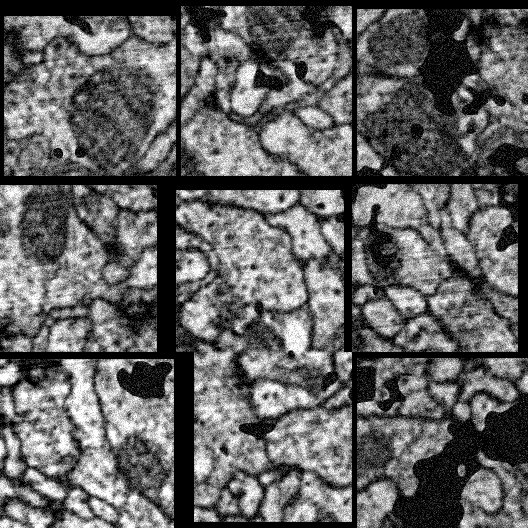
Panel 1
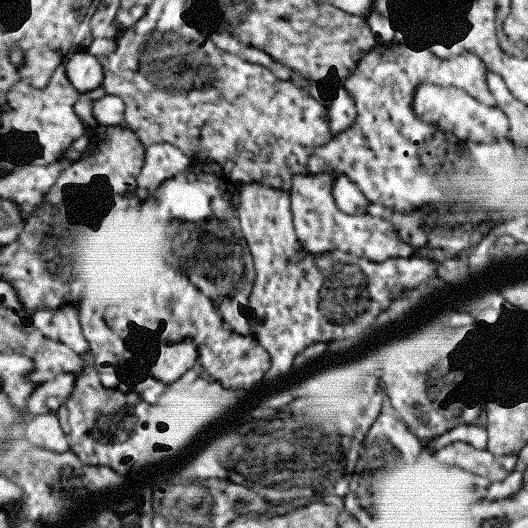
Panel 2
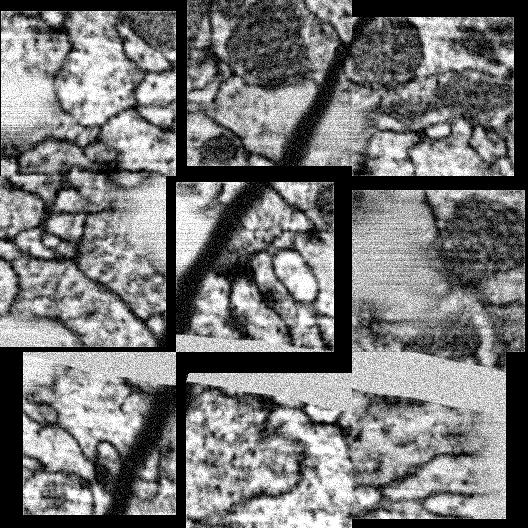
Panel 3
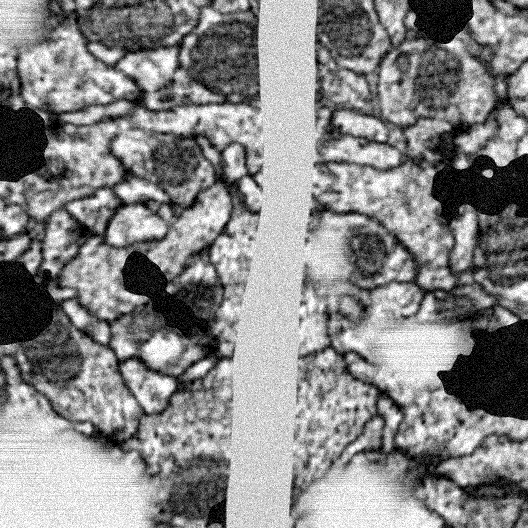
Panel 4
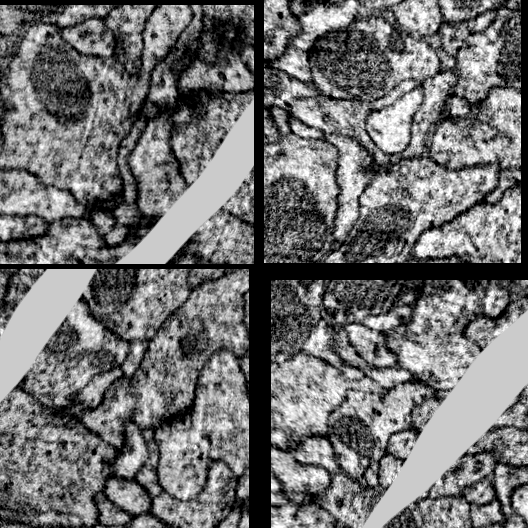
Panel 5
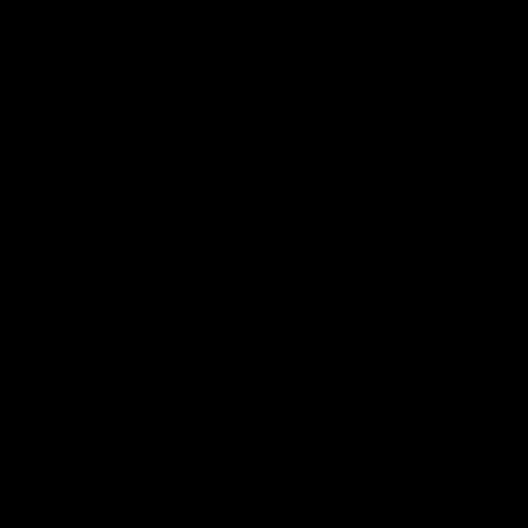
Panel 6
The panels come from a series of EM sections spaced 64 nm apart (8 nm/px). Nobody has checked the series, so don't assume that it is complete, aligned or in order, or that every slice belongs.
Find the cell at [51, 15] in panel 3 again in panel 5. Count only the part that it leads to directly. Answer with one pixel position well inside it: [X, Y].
[495, 303]

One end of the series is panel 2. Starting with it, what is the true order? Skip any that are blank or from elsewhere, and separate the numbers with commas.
2, 4, 1, 5, 3

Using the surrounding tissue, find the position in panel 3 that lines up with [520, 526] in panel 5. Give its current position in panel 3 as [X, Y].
[28, 241]

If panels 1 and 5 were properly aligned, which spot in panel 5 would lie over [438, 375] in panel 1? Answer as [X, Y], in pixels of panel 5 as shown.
[473, 510]

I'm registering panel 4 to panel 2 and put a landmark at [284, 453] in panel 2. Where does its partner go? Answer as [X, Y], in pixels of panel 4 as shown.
[226, 59]

